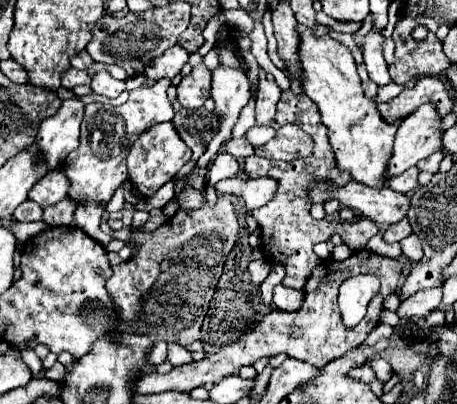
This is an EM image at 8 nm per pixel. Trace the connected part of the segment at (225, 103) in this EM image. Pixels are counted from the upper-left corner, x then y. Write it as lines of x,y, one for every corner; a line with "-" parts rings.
218,66
212,72
212,100
214,100
214,112
218,118
218,130
214,138
208,142
206,152
196,160
194,170
202,172
210,166
210,162
216,158
220,146
232,138
232,128
240,116
240,110
250,100
250,84
242,70
232,70

